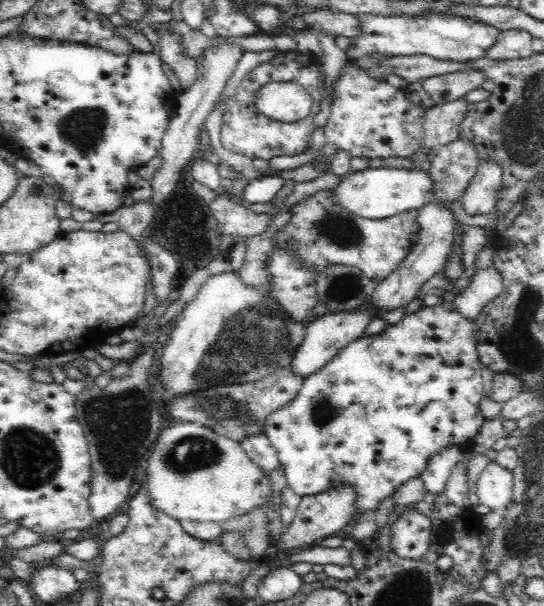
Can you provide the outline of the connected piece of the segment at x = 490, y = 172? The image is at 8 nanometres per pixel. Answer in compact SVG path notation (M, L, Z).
M495 161L480 163L475 176L460 197L467 215L487 215L495 207L495 195L501 189L502 170Z

